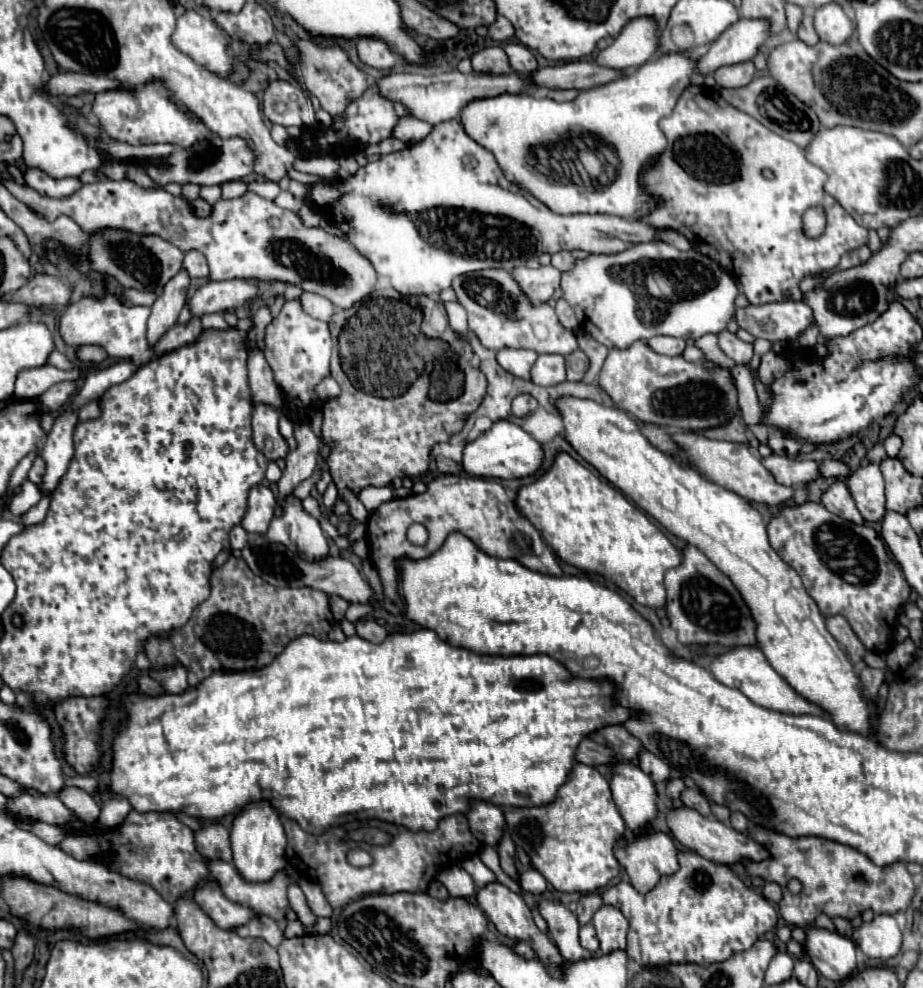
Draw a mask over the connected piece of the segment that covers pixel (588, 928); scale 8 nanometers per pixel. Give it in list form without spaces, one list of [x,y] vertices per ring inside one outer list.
[[[589,922],[589,924],[583,924],[583,926],[579,928],[579,938],[581,938],[581,946],[583,946],[583,948],[587,948],[587,950],[593,952],[593,954],[599,952],[599,940],[597,940],[597,936],[595,936],[595,928],[593,928],[591,922]]]

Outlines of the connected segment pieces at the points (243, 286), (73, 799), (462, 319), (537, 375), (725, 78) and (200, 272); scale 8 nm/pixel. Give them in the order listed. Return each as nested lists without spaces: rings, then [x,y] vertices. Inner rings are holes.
[[[209,280],[189,298],[187,304],[191,316],[205,316],[241,306],[253,300],[255,296],[257,290],[247,280],[223,280],[223,282]]]
[[[63,788],[59,794],[61,802],[75,814],[77,820],[93,824],[99,816],[99,804],[81,788]]]
[[[447,302],[445,308],[447,308],[447,314],[449,314],[449,324],[451,324],[453,332],[461,340],[469,340],[469,336],[467,336],[467,314],[465,314],[465,310],[457,302]]]
[[[539,354],[531,370],[531,380],[539,386],[565,382],[565,358],[561,354]]]
[[[741,62],[739,66],[721,66],[715,70],[713,78],[721,88],[743,88],[755,76],[753,62]]]
[[[191,250],[191,252],[185,254],[183,268],[189,272],[191,278],[207,278],[207,276],[209,276],[207,258],[205,258],[203,254],[199,254],[197,250]]]

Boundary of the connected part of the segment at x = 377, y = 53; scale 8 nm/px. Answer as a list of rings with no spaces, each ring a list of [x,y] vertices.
[[[359,38],[357,40],[357,54],[359,60],[377,70],[393,70],[397,64],[397,56],[387,48],[387,44],[379,40]]]

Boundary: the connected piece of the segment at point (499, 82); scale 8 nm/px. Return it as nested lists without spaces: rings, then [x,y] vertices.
[[[415,70],[415,72],[389,72],[389,74],[381,76],[379,80],[375,80],[375,86],[385,100],[403,104],[413,118],[435,124],[435,122],[445,122],[445,120],[457,118],[459,110],[475,98],[487,98],[487,96],[503,94],[503,92],[521,94],[527,88],[533,88],[533,82],[531,82],[531,78],[515,74],[515,72],[495,76],[495,74],[481,74],[481,72],[429,74],[423,70]]]

